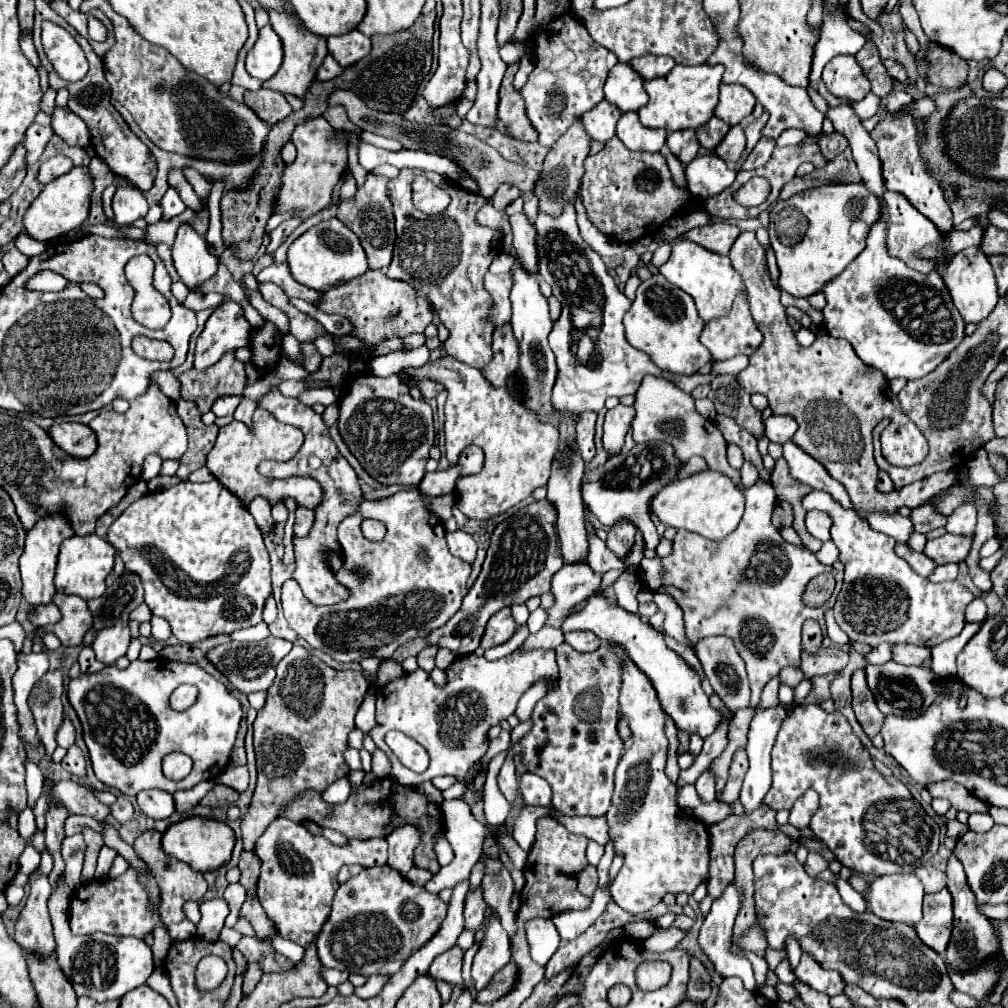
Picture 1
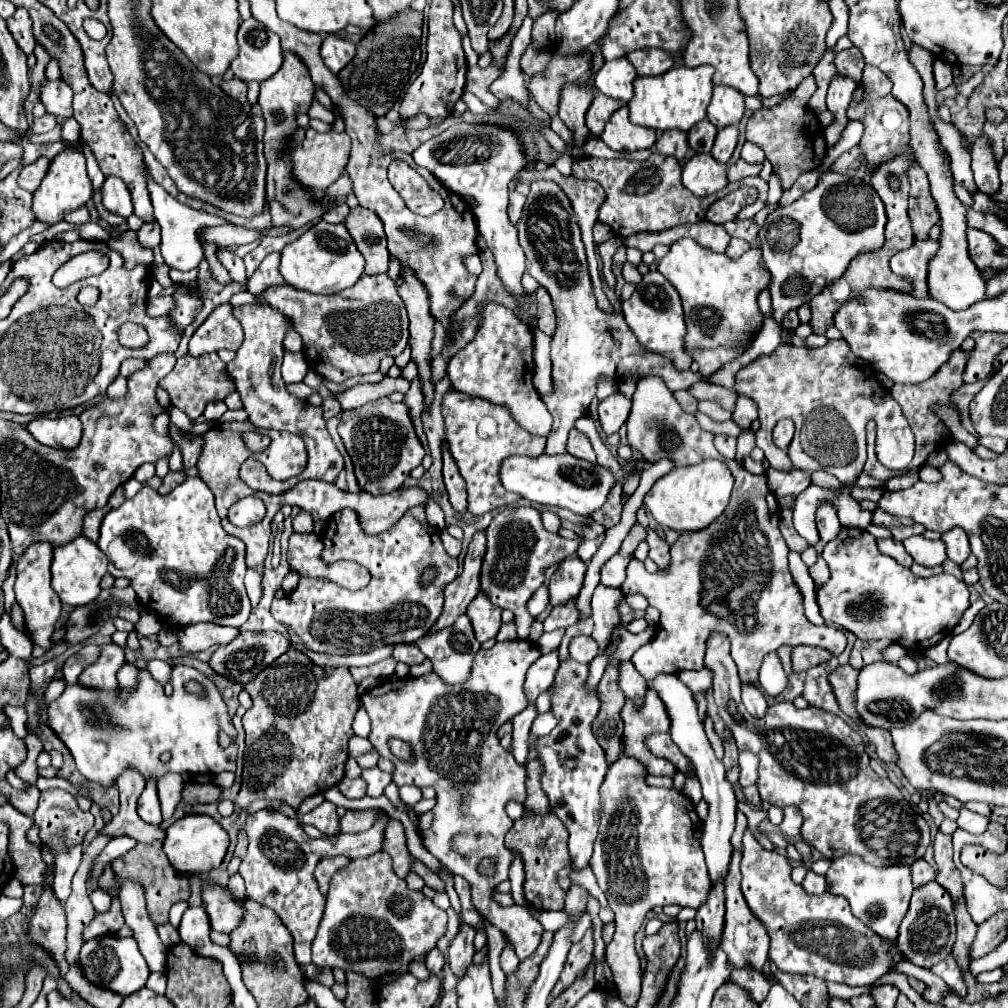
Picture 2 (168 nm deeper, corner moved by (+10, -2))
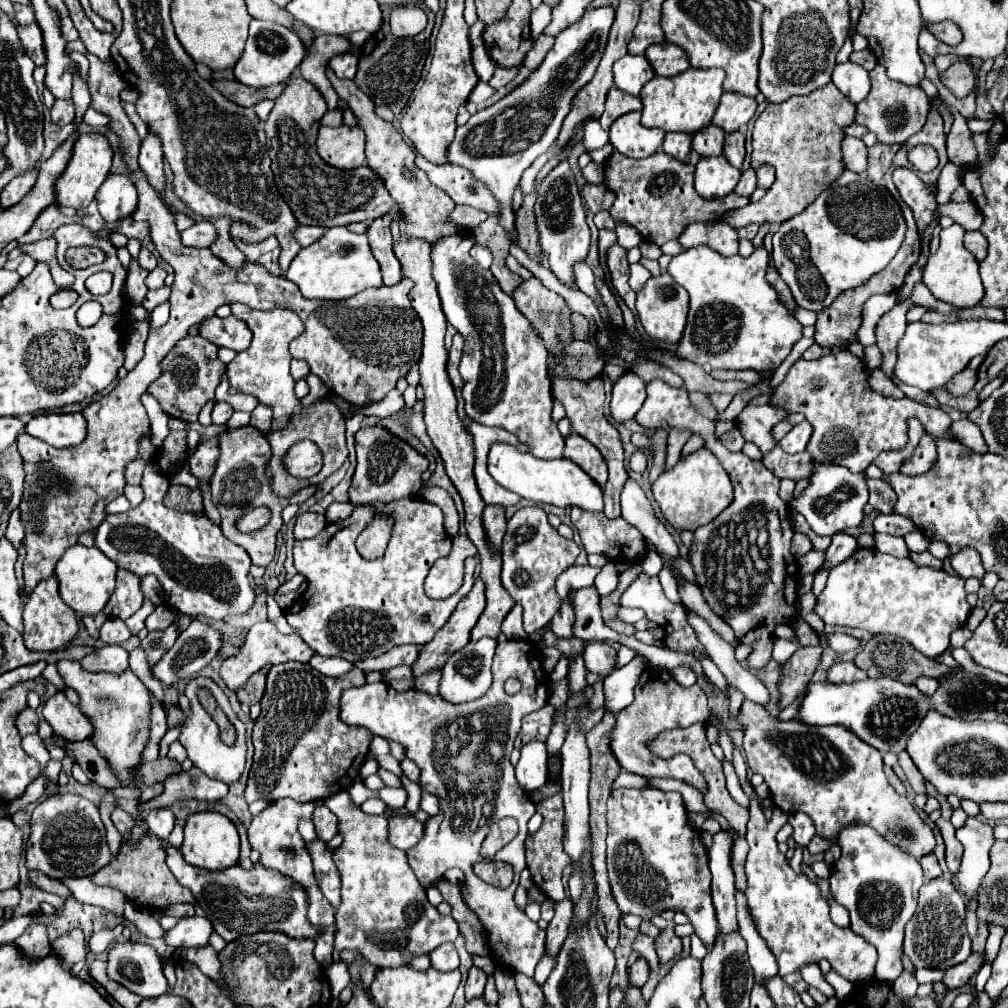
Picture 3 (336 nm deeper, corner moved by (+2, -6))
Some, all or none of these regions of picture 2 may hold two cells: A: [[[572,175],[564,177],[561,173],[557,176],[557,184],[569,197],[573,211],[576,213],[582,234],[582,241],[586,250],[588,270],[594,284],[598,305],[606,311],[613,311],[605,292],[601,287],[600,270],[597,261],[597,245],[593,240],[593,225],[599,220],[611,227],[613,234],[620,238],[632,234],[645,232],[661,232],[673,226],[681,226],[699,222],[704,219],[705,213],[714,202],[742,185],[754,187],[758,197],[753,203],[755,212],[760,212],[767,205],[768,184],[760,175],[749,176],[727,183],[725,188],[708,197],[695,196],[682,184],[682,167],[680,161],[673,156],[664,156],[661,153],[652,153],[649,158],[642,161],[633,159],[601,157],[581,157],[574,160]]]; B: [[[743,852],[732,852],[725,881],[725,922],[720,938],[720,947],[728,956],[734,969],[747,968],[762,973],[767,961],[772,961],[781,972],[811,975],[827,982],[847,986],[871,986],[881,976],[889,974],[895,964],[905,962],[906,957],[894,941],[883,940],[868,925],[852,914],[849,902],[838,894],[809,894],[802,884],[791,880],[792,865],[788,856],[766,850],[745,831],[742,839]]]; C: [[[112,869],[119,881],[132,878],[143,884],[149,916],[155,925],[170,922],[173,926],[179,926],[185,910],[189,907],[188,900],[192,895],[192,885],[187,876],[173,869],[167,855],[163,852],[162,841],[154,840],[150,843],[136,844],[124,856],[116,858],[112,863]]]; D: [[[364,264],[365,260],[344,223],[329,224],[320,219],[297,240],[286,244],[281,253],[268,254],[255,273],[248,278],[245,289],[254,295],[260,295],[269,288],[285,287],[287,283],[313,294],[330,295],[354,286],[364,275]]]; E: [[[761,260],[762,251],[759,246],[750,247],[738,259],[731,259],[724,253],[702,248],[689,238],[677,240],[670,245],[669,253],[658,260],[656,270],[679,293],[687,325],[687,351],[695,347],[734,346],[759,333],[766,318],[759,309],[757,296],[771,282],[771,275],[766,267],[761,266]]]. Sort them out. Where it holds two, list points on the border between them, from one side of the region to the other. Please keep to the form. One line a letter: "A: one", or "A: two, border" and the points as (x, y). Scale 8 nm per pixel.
A: two, border (572, 175), (577, 178), (593, 179), (602, 188), (605, 196), (598, 208), (598, 219)
B: two, border (742, 853), (739, 865), (740, 890), (746, 905), (762, 924), (768, 936), (769, 960)
C: two, border (187, 901), (178, 901), (169, 909), (169, 921)
D: two, border (280, 253), (278, 270), (286, 282)
E: one

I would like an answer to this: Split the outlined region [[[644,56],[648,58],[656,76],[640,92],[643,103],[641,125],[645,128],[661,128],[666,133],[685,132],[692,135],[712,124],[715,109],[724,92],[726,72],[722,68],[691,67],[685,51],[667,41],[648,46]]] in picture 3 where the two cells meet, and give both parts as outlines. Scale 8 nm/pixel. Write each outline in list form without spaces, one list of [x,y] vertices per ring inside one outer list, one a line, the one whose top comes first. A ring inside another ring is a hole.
[[[667,41],[648,46],[644,56],[648,58],[655,74],[663,77],[681,74],[691,67],[685,51]]]
[[[690,67],[681,74],[668,77],[656,75],[640,92],[643,103],[641,125],[645,128],[661,128],[666,133],[685,132],[691,135],[709,126],[724,92],[725,77],[726,72],[715,67],[707,69]]]

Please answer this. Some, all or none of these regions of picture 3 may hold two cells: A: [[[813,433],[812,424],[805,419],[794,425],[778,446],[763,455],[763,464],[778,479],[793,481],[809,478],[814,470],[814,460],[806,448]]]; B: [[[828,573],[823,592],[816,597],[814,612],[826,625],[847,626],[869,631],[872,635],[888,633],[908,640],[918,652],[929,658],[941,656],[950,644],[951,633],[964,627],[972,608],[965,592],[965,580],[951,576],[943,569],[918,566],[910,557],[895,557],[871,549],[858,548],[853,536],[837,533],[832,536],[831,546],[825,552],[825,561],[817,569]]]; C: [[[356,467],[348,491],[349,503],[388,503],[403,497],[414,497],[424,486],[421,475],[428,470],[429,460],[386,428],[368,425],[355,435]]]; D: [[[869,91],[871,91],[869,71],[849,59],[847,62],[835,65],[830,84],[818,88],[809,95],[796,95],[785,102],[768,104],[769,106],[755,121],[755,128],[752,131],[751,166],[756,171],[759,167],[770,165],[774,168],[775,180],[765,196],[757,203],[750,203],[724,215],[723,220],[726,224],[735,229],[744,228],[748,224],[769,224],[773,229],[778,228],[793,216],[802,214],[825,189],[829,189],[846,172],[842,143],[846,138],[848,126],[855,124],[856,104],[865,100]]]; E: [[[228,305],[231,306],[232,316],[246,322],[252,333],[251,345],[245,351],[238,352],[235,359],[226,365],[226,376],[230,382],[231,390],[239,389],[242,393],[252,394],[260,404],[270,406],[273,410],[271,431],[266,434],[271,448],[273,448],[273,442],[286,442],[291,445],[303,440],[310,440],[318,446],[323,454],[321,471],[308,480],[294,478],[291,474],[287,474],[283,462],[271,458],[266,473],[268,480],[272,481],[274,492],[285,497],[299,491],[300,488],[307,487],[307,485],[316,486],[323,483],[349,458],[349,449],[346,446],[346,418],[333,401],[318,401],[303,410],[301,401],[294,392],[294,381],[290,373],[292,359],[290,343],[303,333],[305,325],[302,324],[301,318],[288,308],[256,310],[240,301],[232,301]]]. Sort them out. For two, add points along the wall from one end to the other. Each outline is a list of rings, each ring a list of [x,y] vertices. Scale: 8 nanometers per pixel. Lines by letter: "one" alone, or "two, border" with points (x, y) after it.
A: two, border (778, 445), (786, 453), (805, 451)
B: two, border (858, 548), (843, 562), (827, 572)
C: one
D: two, border (832, 80), (832, 83), (855, 104)
E: one

